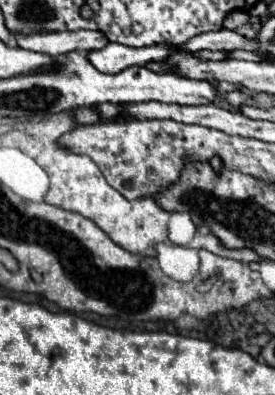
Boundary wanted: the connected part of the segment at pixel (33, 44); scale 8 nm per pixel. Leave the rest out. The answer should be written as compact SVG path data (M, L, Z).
M64 31L58 35L16 35L18 45L42 51L52 57L70 51L94 51L106 47L108 39L100 31Z

